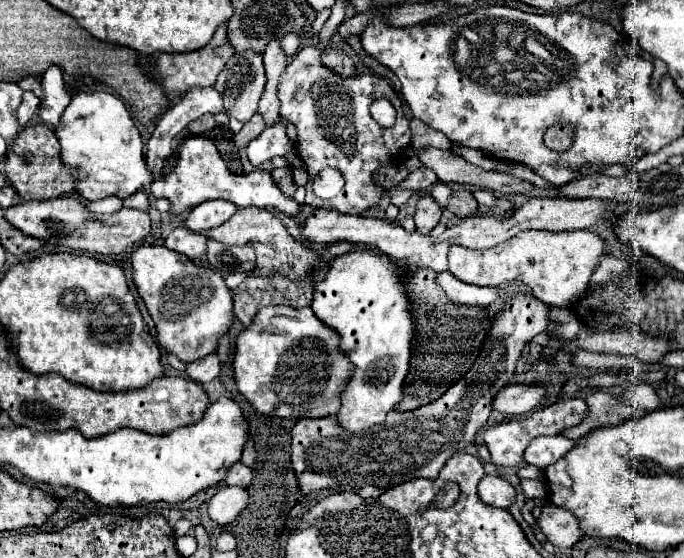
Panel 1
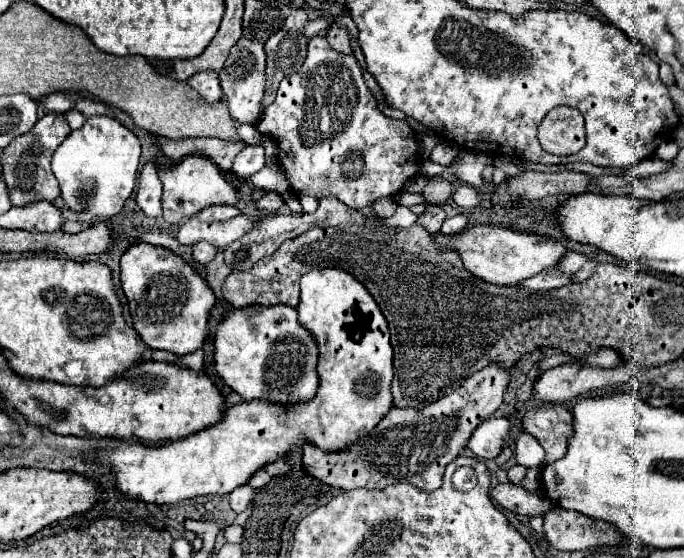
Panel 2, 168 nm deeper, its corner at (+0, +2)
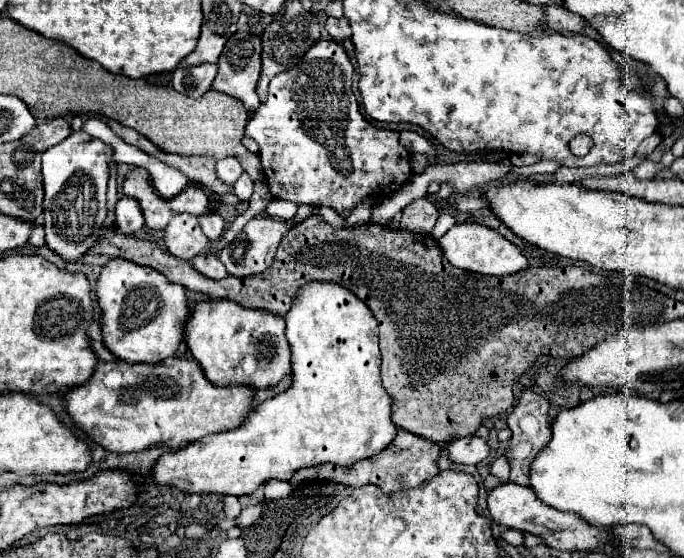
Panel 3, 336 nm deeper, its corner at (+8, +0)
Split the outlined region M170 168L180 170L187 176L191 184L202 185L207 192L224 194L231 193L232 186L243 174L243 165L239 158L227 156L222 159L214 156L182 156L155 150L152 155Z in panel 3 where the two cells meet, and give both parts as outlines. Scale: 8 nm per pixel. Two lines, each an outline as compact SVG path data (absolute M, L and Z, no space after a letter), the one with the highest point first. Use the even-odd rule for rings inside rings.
M155 150L152 155L157 160L161 160L170 168L180 170L182 174L187 176L191 184L202 185L207 192L224 194L231 193L232 187L229 187L219 179L217 175L216 162L214 156L182 156L173 153L163 152L163 150Z
M227 156L218 159L216 162L216 169L219 179L229 187L232 187L244 172L243 165L241 165L239 158L236 158L235 156Z

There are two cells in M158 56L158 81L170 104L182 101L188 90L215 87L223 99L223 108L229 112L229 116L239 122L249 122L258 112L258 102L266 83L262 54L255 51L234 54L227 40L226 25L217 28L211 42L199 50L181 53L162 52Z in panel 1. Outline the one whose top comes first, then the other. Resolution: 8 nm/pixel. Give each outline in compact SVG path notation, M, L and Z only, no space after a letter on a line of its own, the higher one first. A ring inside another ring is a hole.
M226 25L217 28L211 42L199 50L159 53L156 63L159 73L158 81L160 81L162 92L164 92L170 104L174 104L182 101L182 97L187 94L188 90L214 87L217 75L221 73L231 55L234 55L234 50L227 40Z
M244 51L243 54L231 55L217 75L214 87L221 95L228 115L246 123L258 112L265 83L262 54Z

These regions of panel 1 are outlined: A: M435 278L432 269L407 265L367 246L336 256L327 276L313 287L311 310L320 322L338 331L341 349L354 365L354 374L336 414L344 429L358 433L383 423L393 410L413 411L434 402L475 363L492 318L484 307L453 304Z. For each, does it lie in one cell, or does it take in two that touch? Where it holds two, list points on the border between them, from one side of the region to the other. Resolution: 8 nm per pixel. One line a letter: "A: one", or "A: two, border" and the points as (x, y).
A: two, border (396, 260), (414, 274), (409, 292), (416, 321), (412, 356), (396, 409)

